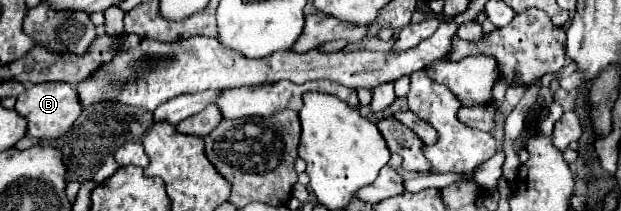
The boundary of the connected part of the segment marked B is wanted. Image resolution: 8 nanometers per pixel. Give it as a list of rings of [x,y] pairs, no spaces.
[[[50,82],[50,84],[32,84],[24,90],[24,94],[16,100],[16,112],[28,120],[28,134],[42,140],[58,138],[70,130],[74,120],[82,114],[80,98],[76,94],[76,88],[64,82]]]

